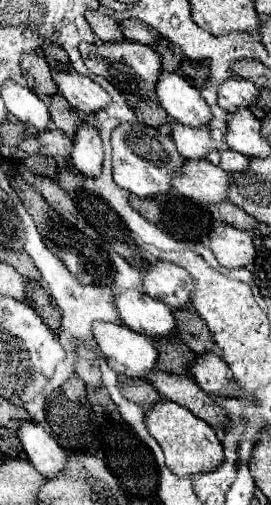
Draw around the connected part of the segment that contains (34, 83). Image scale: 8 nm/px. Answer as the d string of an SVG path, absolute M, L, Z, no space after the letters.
M25 53L21 59L21 71L23 77L27 79L27 85L37 93L37 95L55 95L57 93L57 85L51 77L49 65L45 61L43 55L39 53Z

